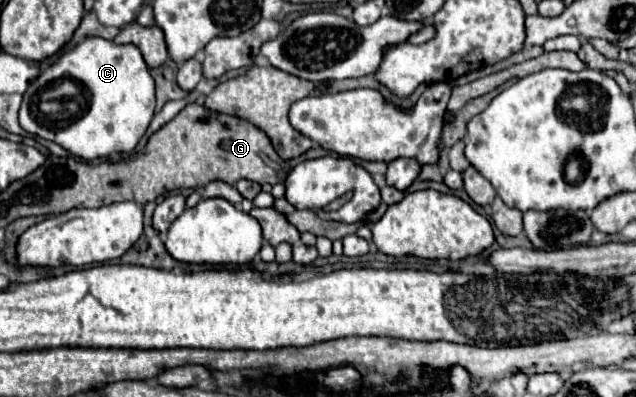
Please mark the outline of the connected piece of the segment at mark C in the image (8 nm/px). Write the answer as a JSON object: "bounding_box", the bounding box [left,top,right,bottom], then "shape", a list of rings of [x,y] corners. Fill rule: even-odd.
{"bounding_box":[20,37,154,161],"shape":[[[88,37],[60,55],[30,83],[20,107],[20,127],[90,161],[108,157],[110,153],[132,151],[152,121],[154,105],[154,79],[148,73],[140,49],[136,45],[118,45],[102,37]],[[64,79],[74,83],[74,97],[82,97],[82,109],[66,121],[54,121],[40,111],[38,103],[56,99],[56,95],[62,93],[58,87],[62,87]]]}

